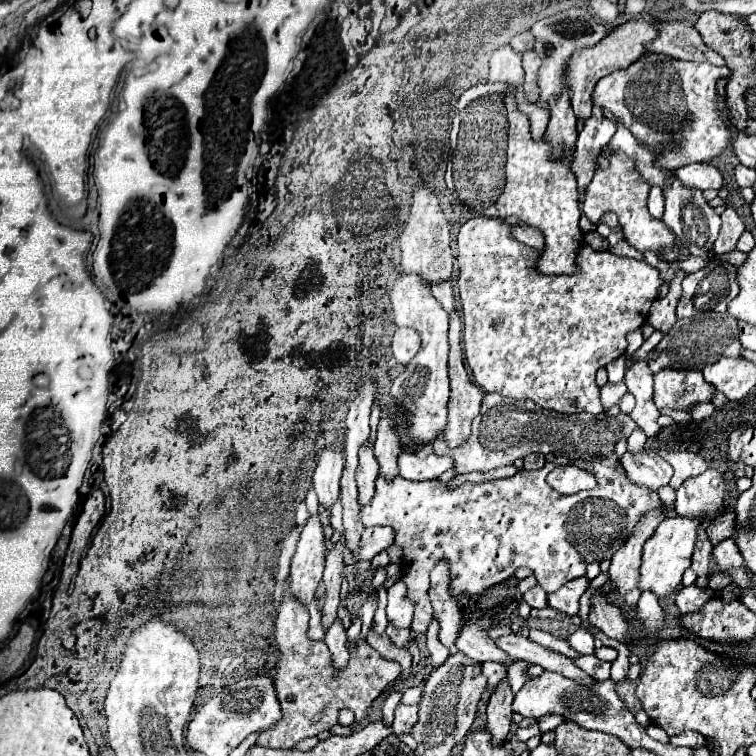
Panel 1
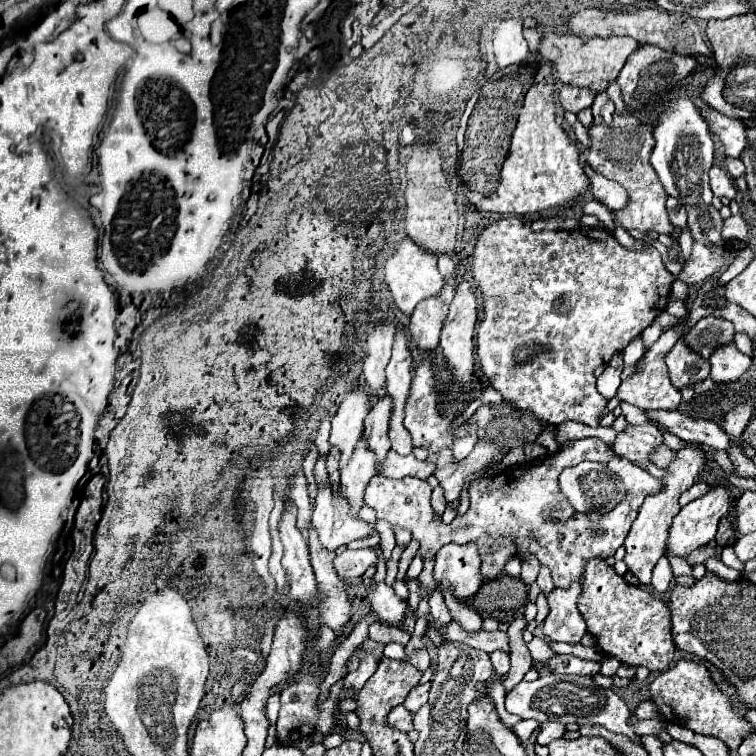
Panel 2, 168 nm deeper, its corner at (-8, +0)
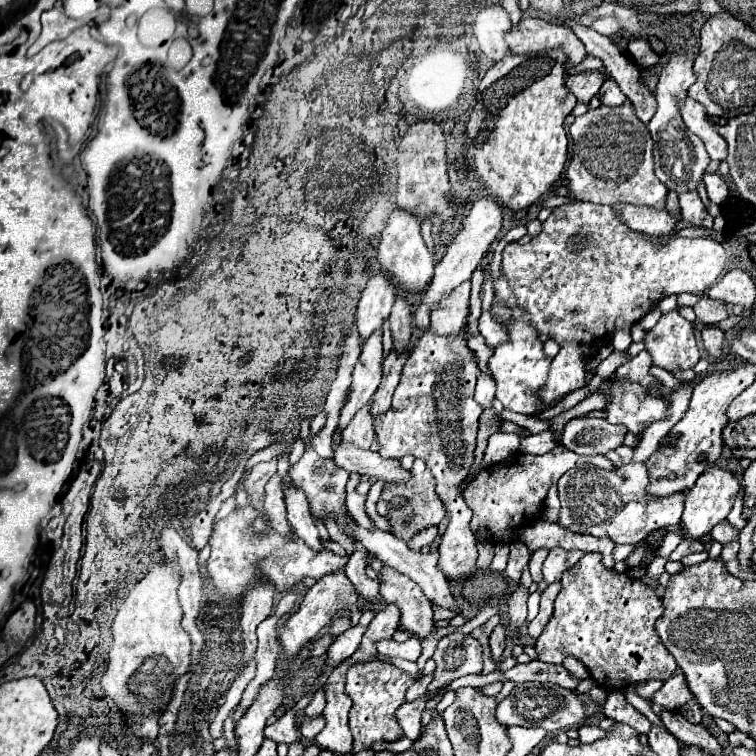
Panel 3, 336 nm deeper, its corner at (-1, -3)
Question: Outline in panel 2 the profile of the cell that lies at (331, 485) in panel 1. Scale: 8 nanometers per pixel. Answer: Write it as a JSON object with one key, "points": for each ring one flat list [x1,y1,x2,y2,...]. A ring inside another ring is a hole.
{"points":[[357,386,351,392,345,394,335,418,333,418,333,430,331,430,331,446,337,446,341,450,341,468,345,462,349,462,353,454,353,446,357,444,359,436,363,434,363,420,371,410,371,396,365,392,365,386]]}

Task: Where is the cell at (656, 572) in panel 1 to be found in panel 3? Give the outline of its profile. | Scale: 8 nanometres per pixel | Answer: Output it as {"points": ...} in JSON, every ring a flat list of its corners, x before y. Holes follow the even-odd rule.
{"points":[[710,467,706,469,696,485,686,493,686,505,684,505,684,513,682,513,682,521,676,527,670,527,668,531,680,535,682,539,700,539,706,533,712,531,712,527,716,523,720,523,722,519,728,517,734,499,740,491,740,481,734,477,734,473,730,469,720,469,720,467]]}

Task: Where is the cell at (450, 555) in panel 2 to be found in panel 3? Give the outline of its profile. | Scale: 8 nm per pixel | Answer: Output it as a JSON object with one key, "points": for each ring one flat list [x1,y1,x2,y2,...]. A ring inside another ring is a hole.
{"points":[[426,331,402,369,392,407,388,413,378,417,376,425,382,457,420,457,436,477,438,497,444,501,450,513,450,523,438,547,438,569,448,581,462,581,470,577,478,557,476,539,468,527,472,511,458,491,474,461,478,417,482,413,482,407,474,401,476,375,478,367,466,347,466,331,462,331,454,341]]}

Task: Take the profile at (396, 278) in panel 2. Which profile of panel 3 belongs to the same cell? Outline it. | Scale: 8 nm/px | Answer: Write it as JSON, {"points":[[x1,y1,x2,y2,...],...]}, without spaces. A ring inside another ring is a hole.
{"points":[[394,209,390,215,387,227,382,231,380,245,378,245,378,261,382,265,382,271,398,283,400,289,408,293,420,293,430,283,430,277,434,273,434,255,426,249,422,235,420,235,420,219,414,215]]}

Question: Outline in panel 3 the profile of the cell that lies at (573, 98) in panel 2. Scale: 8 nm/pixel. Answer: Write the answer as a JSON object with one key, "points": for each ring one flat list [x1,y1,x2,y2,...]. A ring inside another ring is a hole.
{"points":[[582,71,566,77,566,89,578,99,578,103,590,103,590,99,600,91,604,77,598,71]]}

